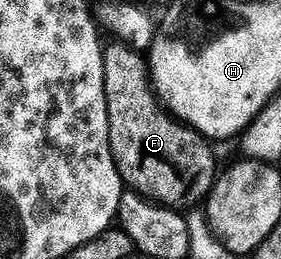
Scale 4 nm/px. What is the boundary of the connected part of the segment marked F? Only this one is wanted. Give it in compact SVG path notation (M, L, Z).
M111 42L104 51L104 93L108 101L108 129L110 148L123 184L133 194L157 203L160 207L186 209L189 203L201 204L209 196L216 182L214 151L205 135L187 127L162 106L148 78L148 67L143 56L124 42Z

